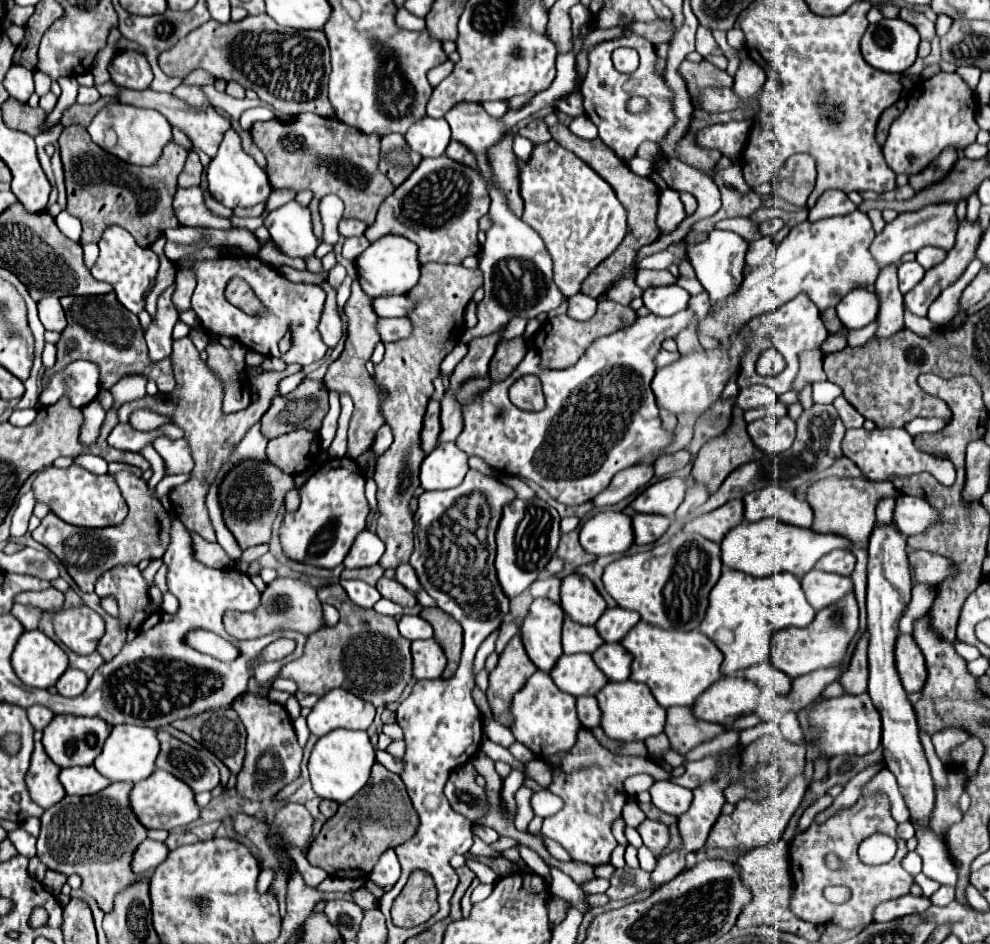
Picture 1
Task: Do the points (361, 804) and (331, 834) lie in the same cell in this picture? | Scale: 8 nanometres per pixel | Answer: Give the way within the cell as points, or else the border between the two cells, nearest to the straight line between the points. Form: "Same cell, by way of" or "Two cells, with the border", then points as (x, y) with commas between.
Same cell, by way of (345, 818)

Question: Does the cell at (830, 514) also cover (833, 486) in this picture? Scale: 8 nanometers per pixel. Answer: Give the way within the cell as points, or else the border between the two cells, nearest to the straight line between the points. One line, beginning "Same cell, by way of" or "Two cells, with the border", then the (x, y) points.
Same cell, by way of (830, 500)

